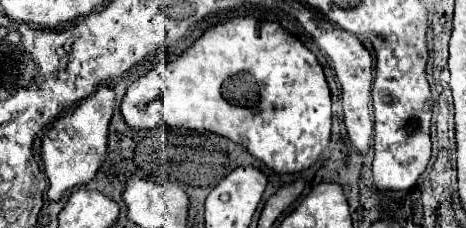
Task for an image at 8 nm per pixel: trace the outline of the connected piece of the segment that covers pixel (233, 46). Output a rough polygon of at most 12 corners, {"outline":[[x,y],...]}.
{"outline":[[238,16],[134,80],[130,128],[242,144],[278,174],[330,142],[318,58]]}

